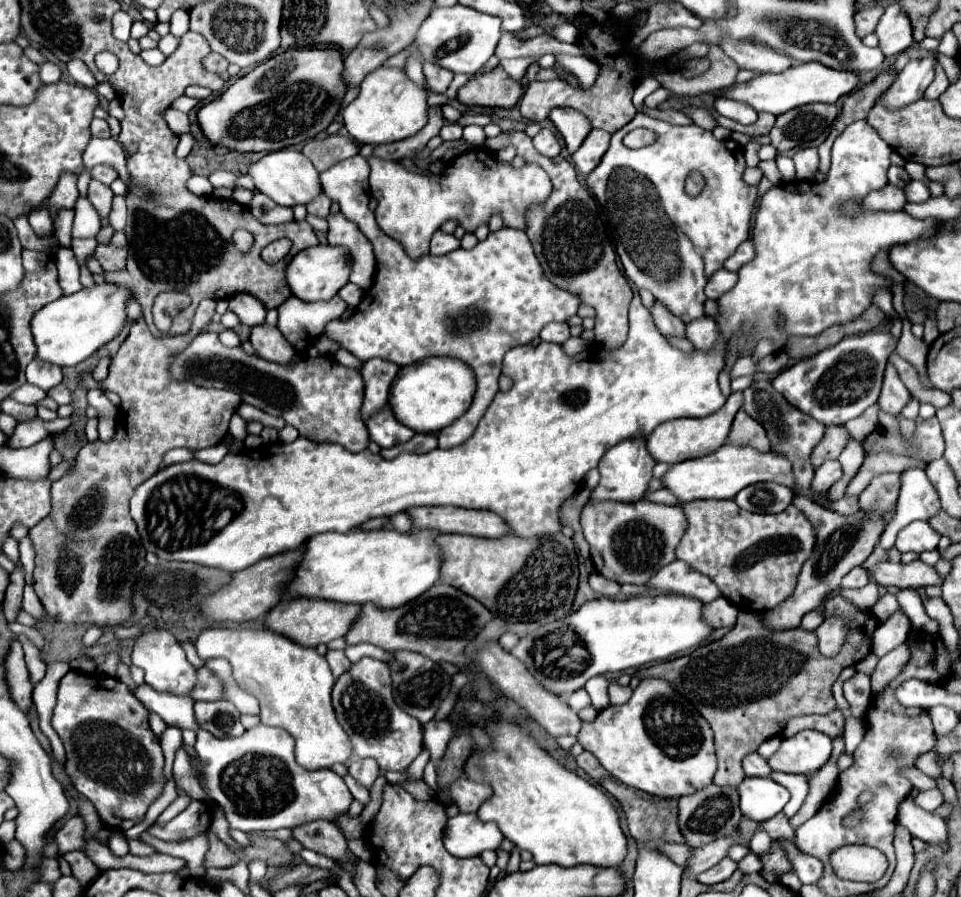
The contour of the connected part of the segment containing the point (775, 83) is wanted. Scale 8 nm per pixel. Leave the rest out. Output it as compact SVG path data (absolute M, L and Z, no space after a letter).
M807 62L807 64L791 66L789 70L785 70L781 74L759 74L745 84L733 86L725 96L751 104L757 112L771 112L771 114L779 116L791 108L811 104L811 102L835 104L841 96L853 92L857 88L857 84L859 84L859 72L835 70L835 68L827 68L819 62Z

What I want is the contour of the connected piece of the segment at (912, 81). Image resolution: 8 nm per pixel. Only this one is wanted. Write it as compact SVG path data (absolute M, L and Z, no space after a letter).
M927 56L923 60L911 60L895 78L889 90L881 94L881 102L887 104L887 108L901 108L915 100L919 100L925 94L925 88L935 78L935 56Z

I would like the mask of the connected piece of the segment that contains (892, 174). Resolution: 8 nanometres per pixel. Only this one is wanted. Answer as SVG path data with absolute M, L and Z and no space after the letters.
M891 166L889 168L889 184L899 186L899 188L905 188L909 182L911 182L911 178L907 176L907 170L905 168L901 168L901 166Z

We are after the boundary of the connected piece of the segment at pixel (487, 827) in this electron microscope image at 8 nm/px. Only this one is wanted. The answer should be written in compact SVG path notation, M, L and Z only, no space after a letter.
M457 814L445 826L445 848L457 858L479 856L483 850L495 850L503 834L497 824L477 820L477 814Z

